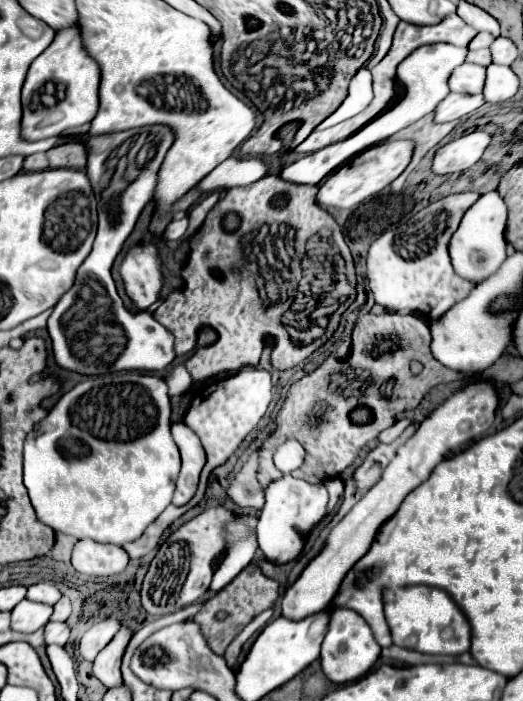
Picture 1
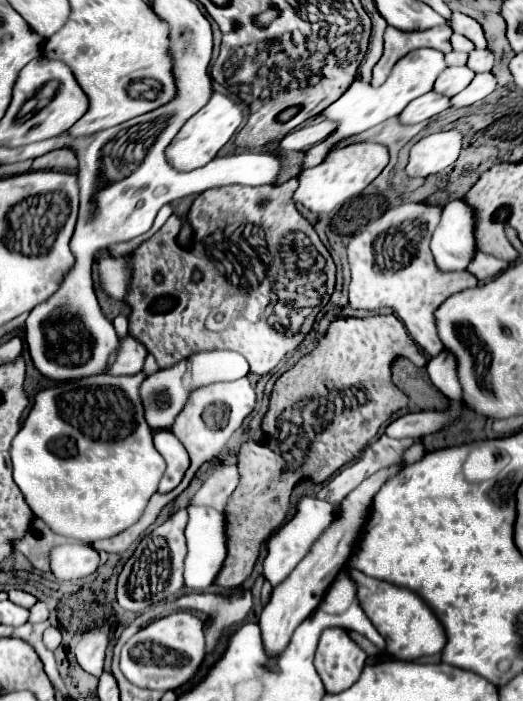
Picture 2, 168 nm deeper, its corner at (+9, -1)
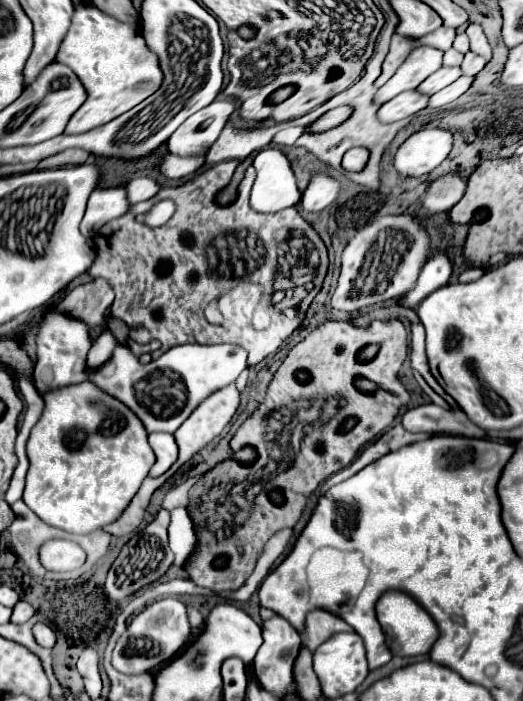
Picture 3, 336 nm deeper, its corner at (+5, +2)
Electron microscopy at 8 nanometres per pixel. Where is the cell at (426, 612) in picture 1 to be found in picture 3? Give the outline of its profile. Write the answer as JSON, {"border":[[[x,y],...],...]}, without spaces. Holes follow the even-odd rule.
{"border":[[[385,592],[377,600],[377,620],[383,628],[383,634],[387,636],[387,648],[393,656],[419,656],[427,654],[433,646],[433,642],[439,638],[439,630],[433,622],[433,618],[405,592]]]}

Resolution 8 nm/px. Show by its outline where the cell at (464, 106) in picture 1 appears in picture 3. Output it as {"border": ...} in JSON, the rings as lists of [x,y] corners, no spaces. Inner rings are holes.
{"border":[[[417,90],[397,94],[395,98],[385,102],[377,110],[377,118],[379,118],[379,122],[395,122],[395,120],[409,118],[409,116],[417,114],[419,110],[423,110],[427,106],[427,100],[429,100],[429,96],[419,94]]]}

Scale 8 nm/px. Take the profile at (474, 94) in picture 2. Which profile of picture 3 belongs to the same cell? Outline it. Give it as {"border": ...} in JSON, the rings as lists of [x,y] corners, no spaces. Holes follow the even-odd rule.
{"border":[[[461,76],[461,78],[457,78],[453,84],[449,84],[449,86],[445,86],[443,90],[431,94],[427,106],[429,106],[429,108],[443,108],[443,106],[451,104],[453,100],[457,100],[457,98],[471,86],[471,82],[473,82],[471,76]]]}

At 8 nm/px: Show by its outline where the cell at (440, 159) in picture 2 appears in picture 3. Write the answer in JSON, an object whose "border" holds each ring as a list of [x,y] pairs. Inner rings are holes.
{"border":[[[419,130],[411,134],[395,152],[393,168],[401,176],[423,176],[437,168],[451,152],[453,134],[449,130]]]}

